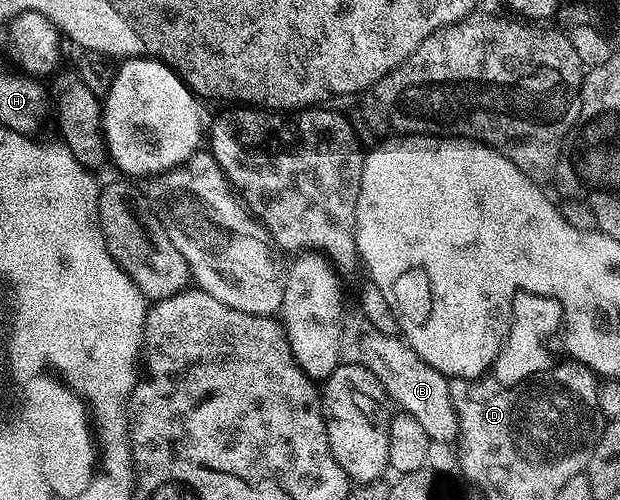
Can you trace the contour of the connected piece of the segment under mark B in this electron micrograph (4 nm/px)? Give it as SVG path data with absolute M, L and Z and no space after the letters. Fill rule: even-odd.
M371 329L365 332L360 339L359 362L368 367L374 377L378 377L389 400L399 410L415 417L421 423L422 429L426 429L429 439L437 444L448 443L451 439L453 442L459 436L460 430L456 410L450 401L449 376L426 365L426 361L422 361L422 357L418 357L418 353L414 353L412 346L404 342L399 334L387 335Z

